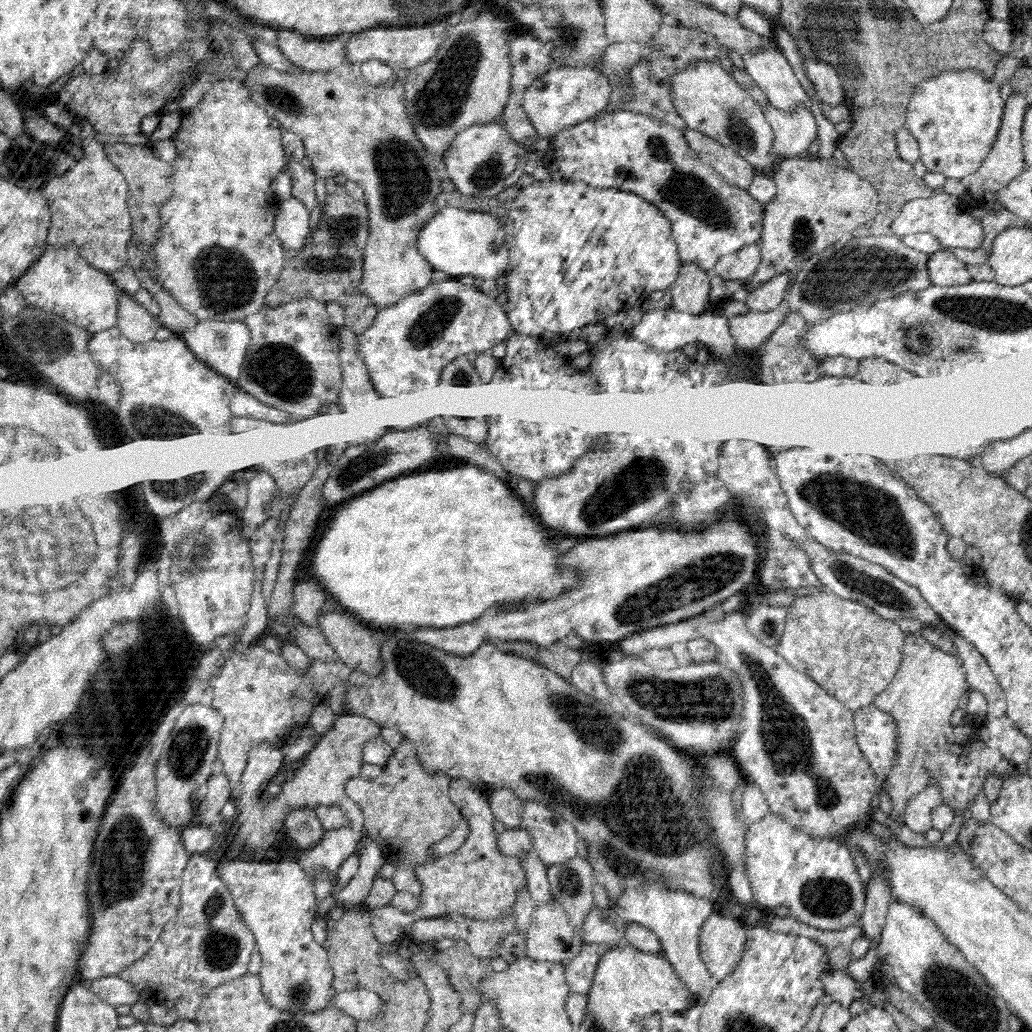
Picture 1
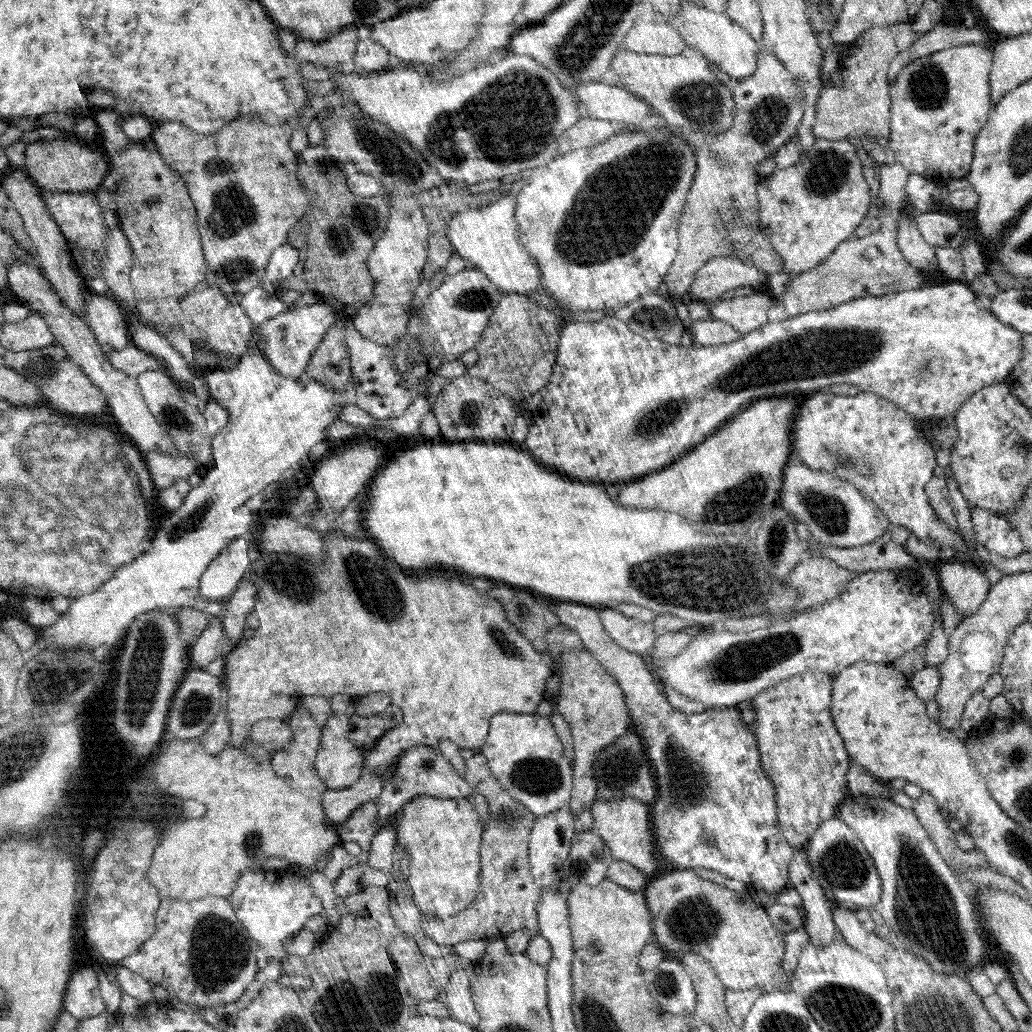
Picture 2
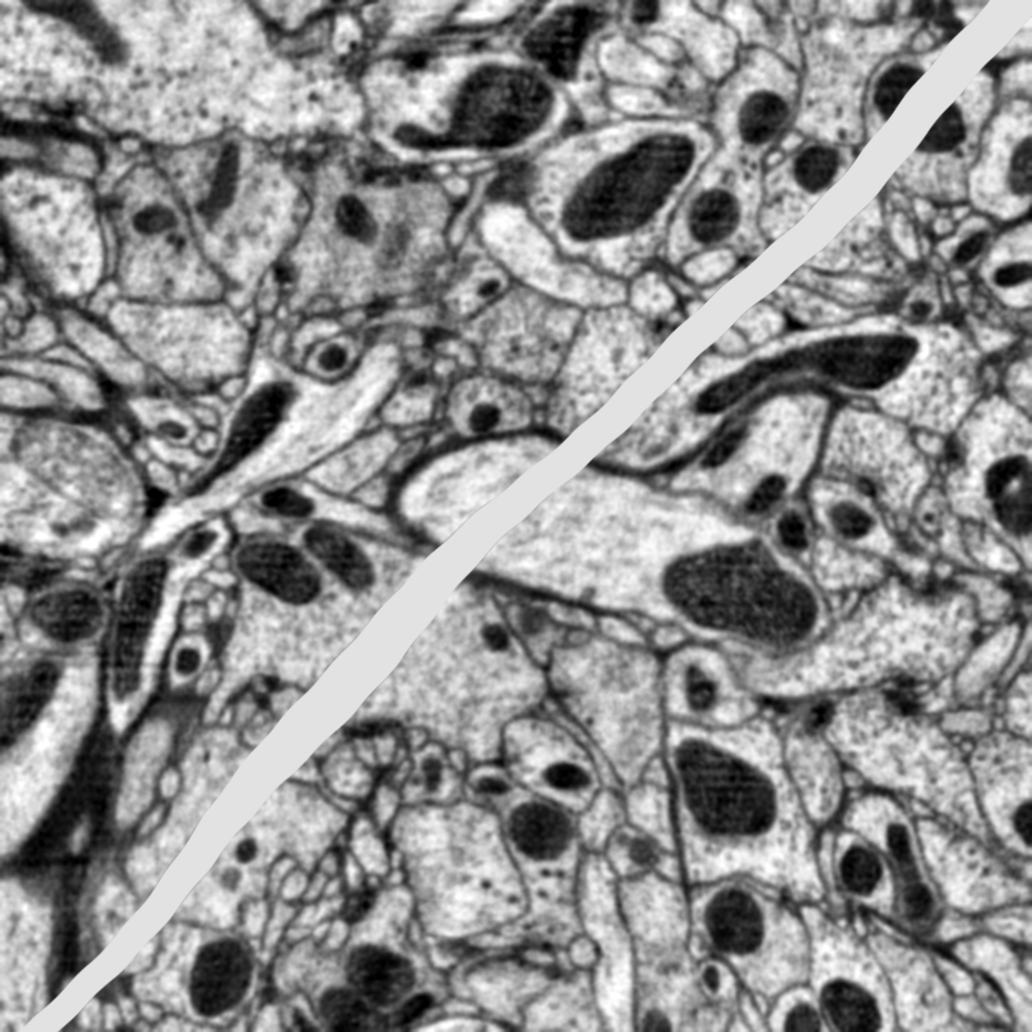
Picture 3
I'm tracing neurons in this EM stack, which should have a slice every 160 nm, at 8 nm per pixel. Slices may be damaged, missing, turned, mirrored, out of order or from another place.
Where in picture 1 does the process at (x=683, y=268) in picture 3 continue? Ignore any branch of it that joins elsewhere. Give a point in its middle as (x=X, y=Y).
(x=743, y=265)

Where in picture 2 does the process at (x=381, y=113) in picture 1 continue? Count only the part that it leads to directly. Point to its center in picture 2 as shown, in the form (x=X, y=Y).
(x=398, y=262)

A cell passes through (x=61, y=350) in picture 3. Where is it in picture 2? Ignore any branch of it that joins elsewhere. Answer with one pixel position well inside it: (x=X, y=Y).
(x=132, y=361)

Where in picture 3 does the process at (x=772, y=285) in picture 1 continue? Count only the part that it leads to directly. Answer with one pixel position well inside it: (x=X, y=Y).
(x=758, y=321)

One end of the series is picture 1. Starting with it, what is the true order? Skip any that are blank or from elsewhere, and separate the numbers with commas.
1, 2, 3

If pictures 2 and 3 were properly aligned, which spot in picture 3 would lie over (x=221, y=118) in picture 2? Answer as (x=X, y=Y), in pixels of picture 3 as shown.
(x=207, y=126)

